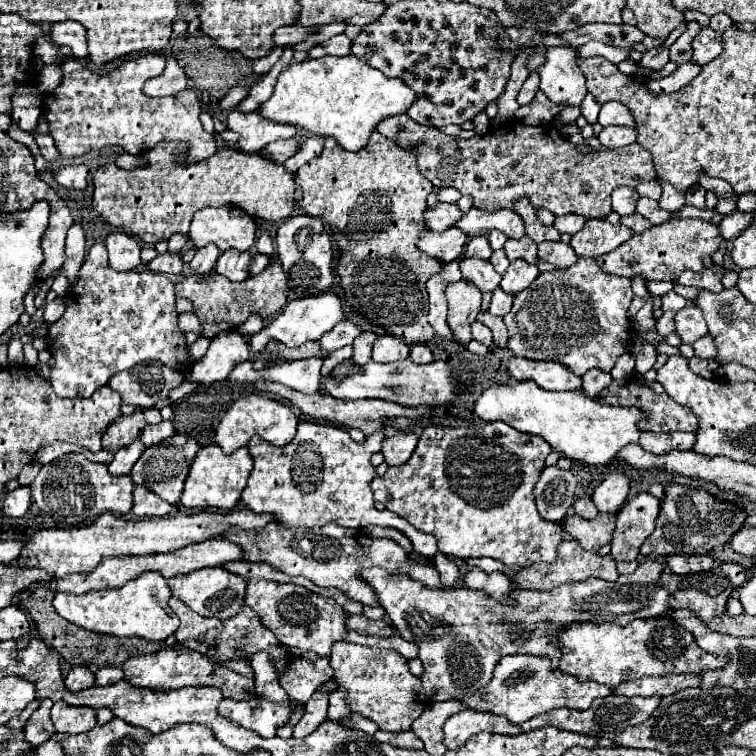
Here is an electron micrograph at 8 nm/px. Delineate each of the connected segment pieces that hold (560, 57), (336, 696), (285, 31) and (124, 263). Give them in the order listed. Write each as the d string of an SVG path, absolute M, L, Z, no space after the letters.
M546 47L546 61L538 67L540 91L558 105L580 105L586 87L572 47Z
M336 689L334 693L330 693L330 707L328 707L328 719L338 721L350 715L350 709L346 705L346 693L342 693L342 689Z
M288 25L288 27L280 27L274 31L274 45L276 47L282 47L282 45L296 45L300 41L304 41L310 33L314 33L312 29L300 29L300 27L294 27L294 25Z
M112 231L106 237L106 249L110 255L110 265L116 271L130 271L136 269L140 261L140 243L136 237L122 233L122 231Z

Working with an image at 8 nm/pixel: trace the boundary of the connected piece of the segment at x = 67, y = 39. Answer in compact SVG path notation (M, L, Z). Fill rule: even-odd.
M74 21L54 23L50 37L56 45L70 47L72 55L78 59L88 55L88 51L86 51L86 29L80 23L74 23Z

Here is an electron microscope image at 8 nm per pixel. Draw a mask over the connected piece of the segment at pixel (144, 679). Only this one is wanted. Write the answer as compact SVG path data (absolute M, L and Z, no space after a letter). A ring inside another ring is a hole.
M176 643L172 647L164 647L164 649L150 653L150 655L130 657L122 665L122 671L124 671L124 679L128 683L132 683L134 687L142 687L142 689L170 691L170 689L178 689L178 687L186 687L186 685L194 685L194 687L212 685L212 687L218 687L226 699L234 699L234 701L248 699L250 701L252 697L256 697L252 677L244 677L244 675L238 675L230 669L218 667L218 665L206 661L206 657L202 653L192 651L188 647L182 647L180 643Z

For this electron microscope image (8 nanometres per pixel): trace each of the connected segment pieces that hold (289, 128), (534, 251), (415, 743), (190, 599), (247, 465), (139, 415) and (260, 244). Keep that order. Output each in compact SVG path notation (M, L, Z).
M230 111L226 119L228 129L236 131L240 135L240 141L236 147L244 153L256 153L264 145L278 141L278 139L290 139L296 135L294 125L280 125L274 121L260 121L256 113L242 113L242 111Z
M522 237L522 239L508 239L504 245L506 257L510 261L514 259L526 259L528 263L536 263L536 255L538 255L538 247L530 237Z
M376 731L376 741L380 743L390 743L394 747L402 747L402 749L422 749L422 741L412 733L412 731L406 731L406 733L384 733L384 731Z
M212 567L212 569L196 569L192 573L180 575L178 579L170 581L170 591L172 595L184 599L184 603L200 613L202 617L218 617L218 619L228 619L236 615L242 605L244 605L244 595L246 595L246 579L242 579L236 573L226 571L224 567Z
M218 445L200 447L200 451L196 453L196 457L190 465L190 473L184 481L184 491L182 491L180 503L188 509L216 507L216 509L230 511L236 507L240 493L246 487L246 481L250 477L250 469L252 469L252 457L246 447L236 449L232 455L224 455Z
M142 409L134 411L132 415L116 417L116 421L112 421L106 427L104 435L102 435L102 449L116 453L120 447L124 447L124 445L132 443L134 439L138 439L144 425L146 425L146 419L144 419Z
M262 231L262 233L260 233L260 237L258 237L258 241L256 241L256 249L258 249L260 253L266 253L266 255L272 255L272 253L274 253L274 249L272 249L272 237L270 237L268 231Z

